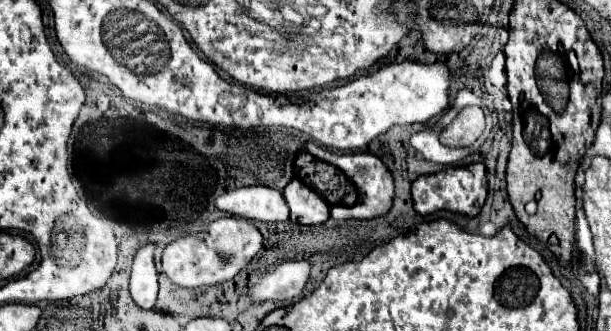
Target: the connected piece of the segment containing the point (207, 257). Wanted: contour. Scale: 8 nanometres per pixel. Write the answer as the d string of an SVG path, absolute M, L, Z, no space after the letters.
M223 217L209 223L209 227L199 233L171 241L163 251L163 271L181 287L217 285L233 279L259 253L261 245L263 237L253 223L237 217Z

